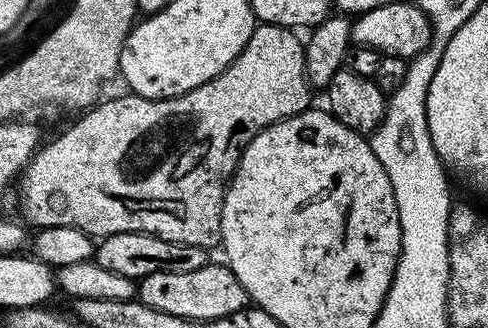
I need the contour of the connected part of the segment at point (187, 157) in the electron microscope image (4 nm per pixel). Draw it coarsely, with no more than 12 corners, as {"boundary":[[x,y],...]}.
{"boundary":[[257,25],[177,98],[124,92],[39,147],[25,223],[219,247],[224,191],[309,109]]}

